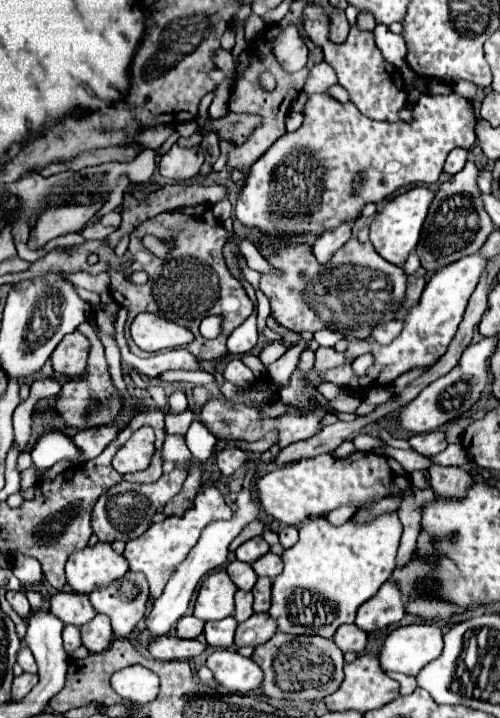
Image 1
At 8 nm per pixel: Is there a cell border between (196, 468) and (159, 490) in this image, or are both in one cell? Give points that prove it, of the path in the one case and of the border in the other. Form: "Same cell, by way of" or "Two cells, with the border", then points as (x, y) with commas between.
Two cells, with the border (163, 506), (180, 492), (188, 476), (187, 468)

